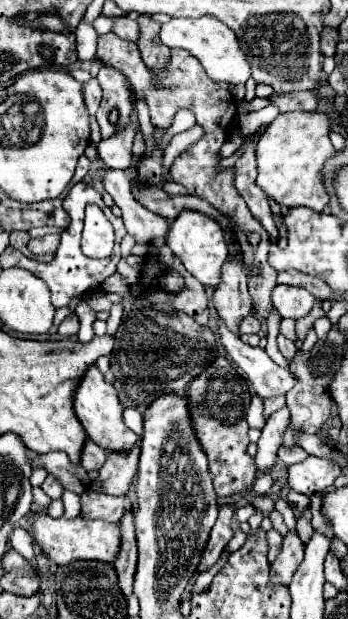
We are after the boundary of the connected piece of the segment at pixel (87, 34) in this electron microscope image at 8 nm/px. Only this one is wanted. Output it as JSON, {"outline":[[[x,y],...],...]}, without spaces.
{"outline":[[[85,19],[77,27],[77,55],[79,59],[93,59],[97,47],[97,31]]]}

